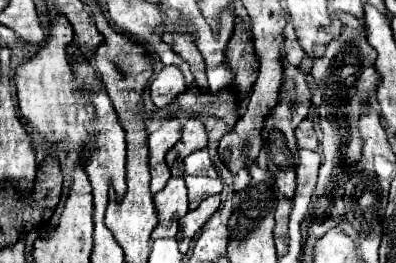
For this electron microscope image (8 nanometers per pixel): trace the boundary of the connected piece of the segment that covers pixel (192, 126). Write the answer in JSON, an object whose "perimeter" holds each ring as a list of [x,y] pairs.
{"perimeter":[[[189,117],[183,125],[183,137],[179,143],[175,143],[175,147],[167,153],[167,165],[171,169],[173,177],[185,177],[185,167],[183,167],[183,159],[197,151],[207,147],[207,131],[203,127],[203,123],[199,119]]]}

